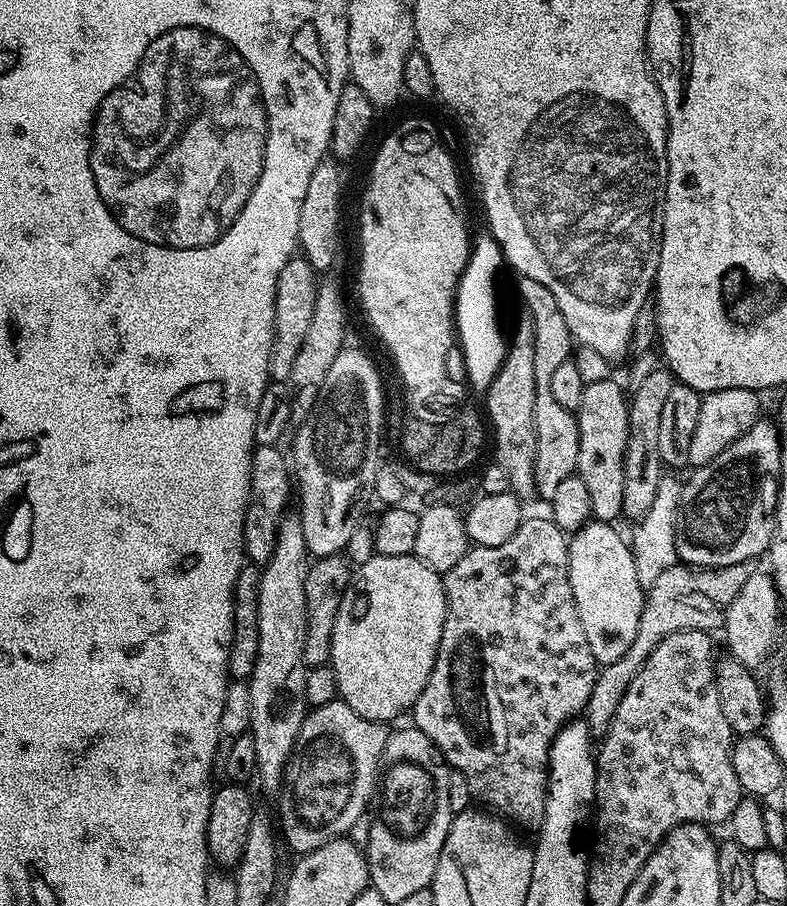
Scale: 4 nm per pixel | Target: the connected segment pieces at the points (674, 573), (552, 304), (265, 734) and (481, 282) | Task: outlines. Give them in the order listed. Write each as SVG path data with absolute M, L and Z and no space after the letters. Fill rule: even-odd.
M751 560L715 570L694 568L677 562L662 570L662 575L658 578L654 578L654 582L645 591L638 635L630 650L626 650L626 654L622 654L618 662L603 665L596 673L594 690L590 690L590 698L584 711L584 719L593 737L603 738L608 733L610 722L618 710L618 702L622 702L622 694L626 694L626 686L634 682L646 658L654 654L654 646L658 646L662 638L670 638L670 634L690 630L711 633L712 628L719 629L724 623L730 602L734 602L738 590L742 590L742 585L749 580L750 574L756 571L757 565Z
M520 276L520 300L523 307L534 318L534 382L536 383L536 397L534 398L534 430L536 431L536 449L534 450L534 478L536 479L537 497L541 496L544 502L551 502L558 485L565 478L574 475L578 466L578 422L576 413L566 410L554 398L550 390L550 377L554 375L557 366L561 362L566 362L573 355L574 341L570 334L570 326L566 326L566 318L562 315L562 310L558 310L558 302L542 282L534 282L534 278Z
M286 514L278 526L278 538L274 554L268 564L263 565L258 590L258 662L247 681L250 690L250 734L254 738L254 751L258 753L256 776L266 791L279 793L284 778L284 767L292 753L298 730L306 715L304 687L309 672L302 658L302 646L306 646L306 578L310 567L310 557L306 538L302 538L302 522L299 515Z
M484 232L473 239L467 266L456 288L455 314L458 346L464 359L466 382L469 389L485 395L490 382L497 376L507 352L507 341L498 328L496 316L496 278L504 259L500 244L491 233Z

